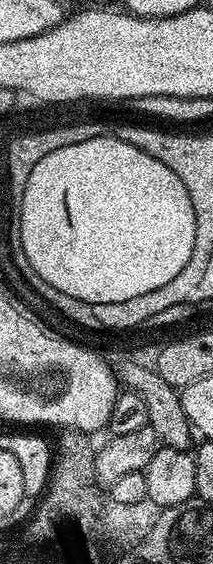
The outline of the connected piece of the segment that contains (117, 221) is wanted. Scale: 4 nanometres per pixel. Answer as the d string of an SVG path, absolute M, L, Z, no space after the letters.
M102 136L67 144L43 156L43 160L39 160L35 168L31 168L24 182L25 191L21 198L19 194L19 248L27 256L27 260L31 260L31 268L44 282L51 284L51 288L59 288L59 292L67 296L75 296L75 300L92 306L115 304L119 300L131 300L147 292L155 292L155 288L163 288L163 284L175 280L175 276L183 272L183 264L191 260L191 248L195 244L195 212L191 208L191 196L187 196L187 188L183 188L179 176L175 176L175 172L171 172L167 164L159 164L159 160L147 156L147 152L115 136Z

